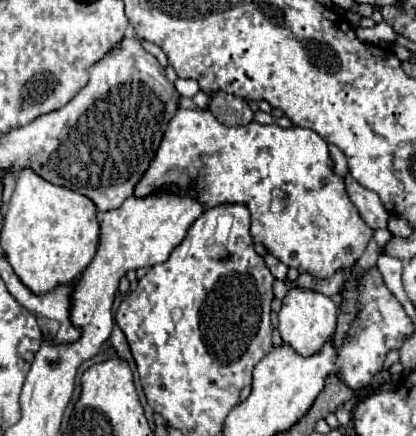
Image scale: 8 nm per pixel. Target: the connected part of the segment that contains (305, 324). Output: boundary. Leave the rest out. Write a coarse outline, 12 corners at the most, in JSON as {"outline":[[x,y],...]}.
{"outline":[[291,288],[279,334],[297,354],[317,354],[335,334],[337,304]]}

